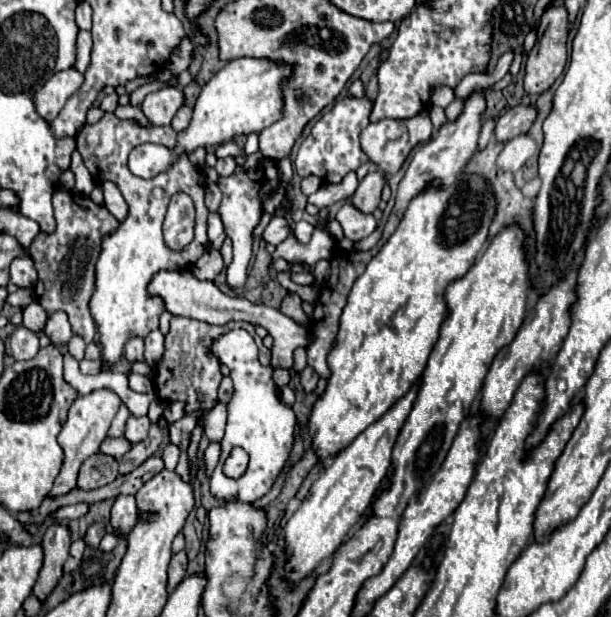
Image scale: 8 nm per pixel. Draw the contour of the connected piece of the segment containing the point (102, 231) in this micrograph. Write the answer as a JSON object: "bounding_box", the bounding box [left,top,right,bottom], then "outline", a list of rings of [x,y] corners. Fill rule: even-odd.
{"bounding_box":[28,190,120,344],"outline":[[[56,190],[52,196],[56,230],[52,234],[40,232],[28,248],[30,258],[38,270],[38,282],[34,286],[36,302],[46,310],[46,314],[54,314],[58,310],[68,314],[72,332],[82,336],[86,344],[94,340],[96,326],[92,322],[88,302],[94,294],[94,268],[98,254],[102,250],[102,238],[112,234],[120,222],[104,208],[94,204],[90,198],[80,198],[68,190]]]}

